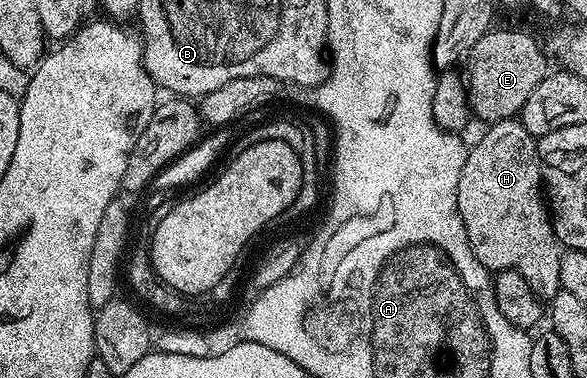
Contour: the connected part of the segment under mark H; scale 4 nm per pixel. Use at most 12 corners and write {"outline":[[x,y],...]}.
{"outline":[[492,123],[457,209],[487,270],[561,289],[536,136]]}

